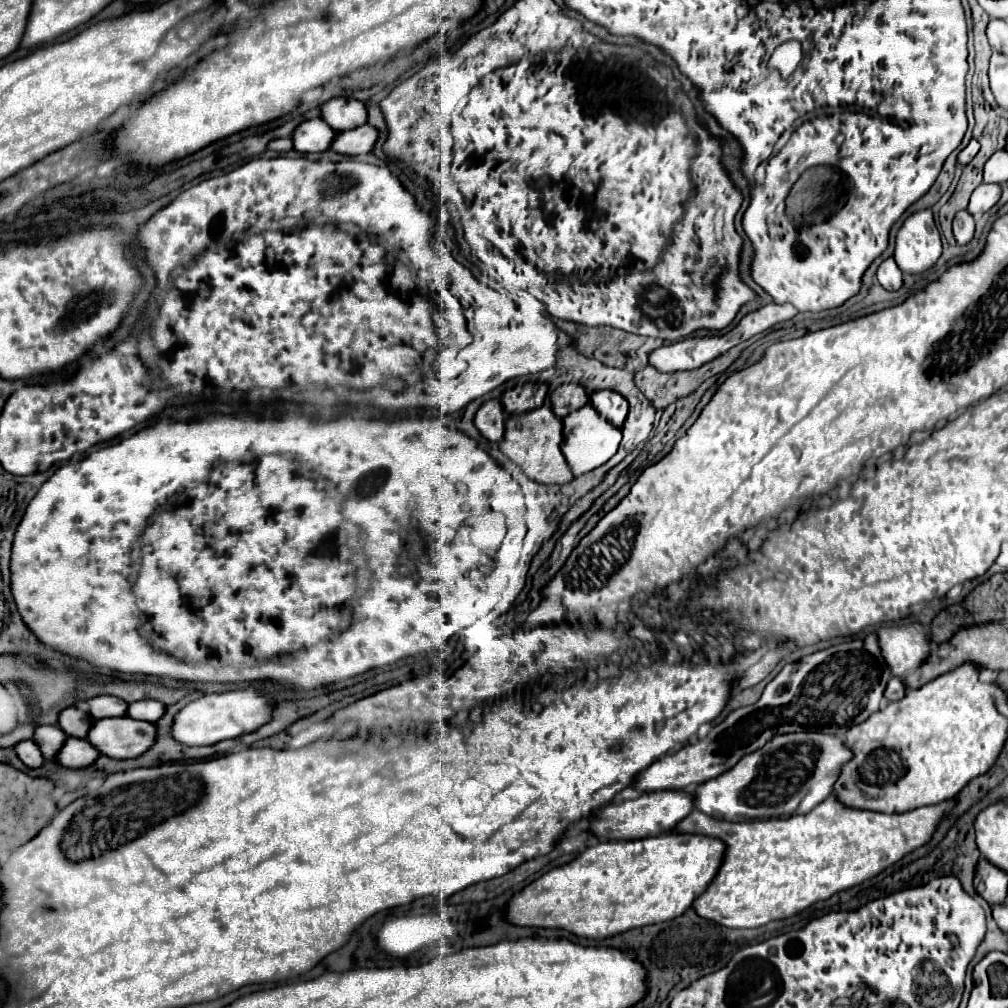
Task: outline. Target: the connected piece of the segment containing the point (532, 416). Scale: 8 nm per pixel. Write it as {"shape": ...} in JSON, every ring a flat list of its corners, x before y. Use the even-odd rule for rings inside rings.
{"shape":[[531,410,527,414,519,414,519,416,511,416,505,424,505,438,499,444,501,452,515,462,521,472,539,482,539,484,567,484,573,480,573,474,567,466,567,460,563,458,563,452,559,448,559,444,563,442,563,424,555,414,539,414,537,410]]}

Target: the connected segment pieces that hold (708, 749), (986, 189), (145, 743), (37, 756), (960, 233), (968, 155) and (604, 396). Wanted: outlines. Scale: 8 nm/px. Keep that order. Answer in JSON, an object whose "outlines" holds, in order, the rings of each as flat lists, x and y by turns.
{"outlines":[[[875,634,803,656,799,662,783,666,783,670,767,684,757,704,733,710,721,724,713,726,703,740,687,744,675,754,661,756,651,768,639,774,633,786,647,792,669,788,691,790,727,772,745,754,763,748,767,740,779,734,825,732,843,738,849,728,861,724,869,714,879,710,889,678,891,670,881,656,879,638]],[[979,184,975,188,975,192,971,194,971,202,969,202,967,210,971,214,983,214,993,204,997,204,999,198,1001,198,1001,186,999,184]],[[121,718,95,720,87,740,105,756,115,760,137,758,145,754,157,738,157,726,151,722]],[[25,740,25,742,19,742,15,746,15,752,17,756,21,758,21,762,29,768,41,768,43,766,43,754,39,752,39,746,33,744,33,740]],[[967,210,957,212,955,220,953,220,953,234,955,234,957,244,961,244,961,246,967,244,973,238,973,232,975,232,975,220,973,220,973,216]],[[971,140,971,142,969,142,969,144,967,144,967,146,965,146,965,148,959,152,957,162,965,166,965,164,967,164,967,162,969,162,969,160,971,160,975,154,977,154,977,150,979,150,979,142,977,142,977,140]],[[611,390,593,392,591,406,601,416,607,416,607,420,611,420,611,424,615,424,615,428,623,426,623,420,627,418,627,410,629,410,627,400,623,400,623,396,619,396,617,392,611,392]]]}

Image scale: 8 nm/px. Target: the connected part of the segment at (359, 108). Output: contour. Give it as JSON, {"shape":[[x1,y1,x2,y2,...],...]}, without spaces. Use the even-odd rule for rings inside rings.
{"shape":[[347,96,329,100,321,108,321,112,323,112,323,120,335,132,351,130,351,128,357,128,359,124,367,122,367,108,365,108,365,104,355,100,355,98,347,98]]}

